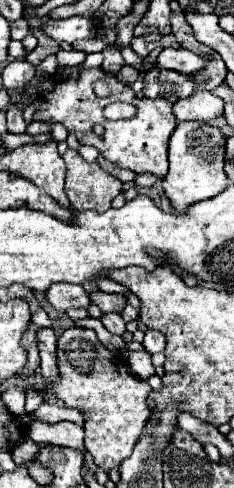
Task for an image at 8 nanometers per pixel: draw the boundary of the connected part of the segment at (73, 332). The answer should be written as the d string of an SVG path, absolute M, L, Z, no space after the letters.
M77 326L65 330L59 336L57 358L61 380L47 392L55 394L65 406L79 410L85 416L85 448L95 458L95 464L107 472L119 468L121 460L125 460L133 450L133 444L137 444L137 436L143 432L151 414L145 404L145 396L151 392L149 384L133 376L125 360L107 350L93 330Z

